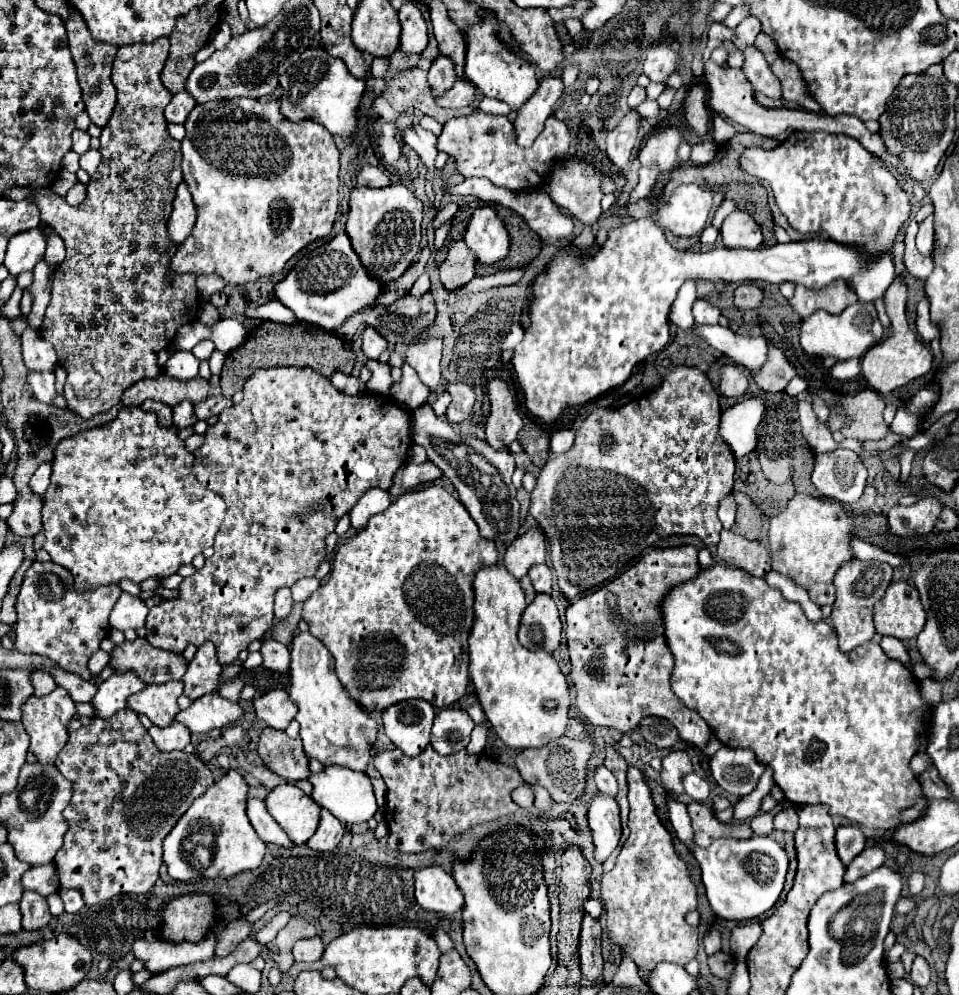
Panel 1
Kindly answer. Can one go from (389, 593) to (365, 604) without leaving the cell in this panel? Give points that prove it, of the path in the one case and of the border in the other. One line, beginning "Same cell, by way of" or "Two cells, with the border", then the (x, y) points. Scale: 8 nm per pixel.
Same cell, by way of (379, 583)

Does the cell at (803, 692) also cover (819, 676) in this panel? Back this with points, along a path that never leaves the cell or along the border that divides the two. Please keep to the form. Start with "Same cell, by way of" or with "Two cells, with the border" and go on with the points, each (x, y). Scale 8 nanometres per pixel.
Same cell, by way of (810, 685)

